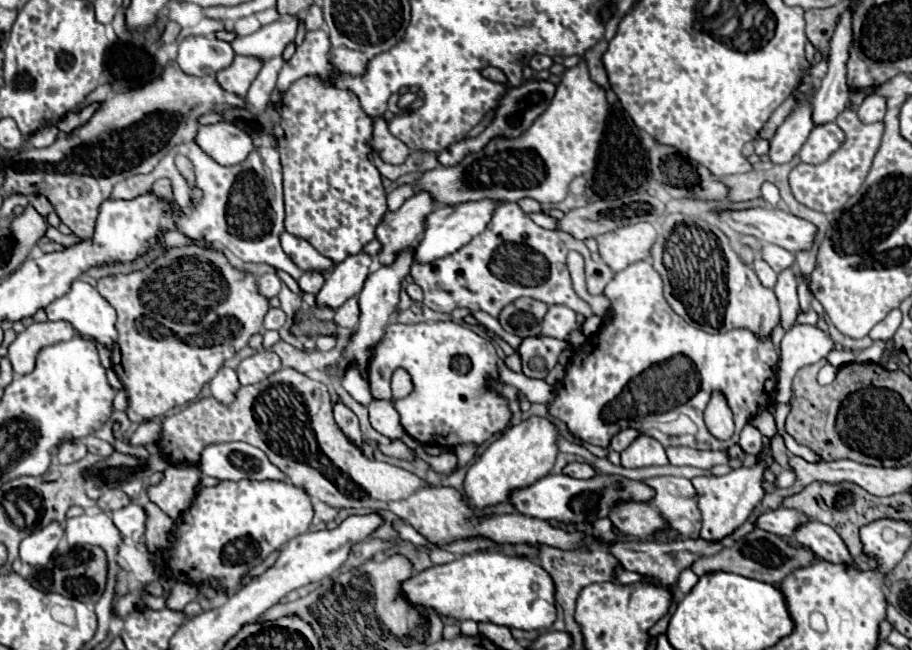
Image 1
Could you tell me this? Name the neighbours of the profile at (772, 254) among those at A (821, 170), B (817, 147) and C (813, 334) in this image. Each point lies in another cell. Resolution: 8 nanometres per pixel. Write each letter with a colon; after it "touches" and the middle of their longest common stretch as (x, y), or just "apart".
A: apart
B: apart
C: apart

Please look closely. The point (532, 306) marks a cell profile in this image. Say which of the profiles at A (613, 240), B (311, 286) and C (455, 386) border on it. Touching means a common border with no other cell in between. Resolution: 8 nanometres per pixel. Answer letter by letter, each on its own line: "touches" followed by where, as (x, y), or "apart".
A: apart
B: apart
C: apart

